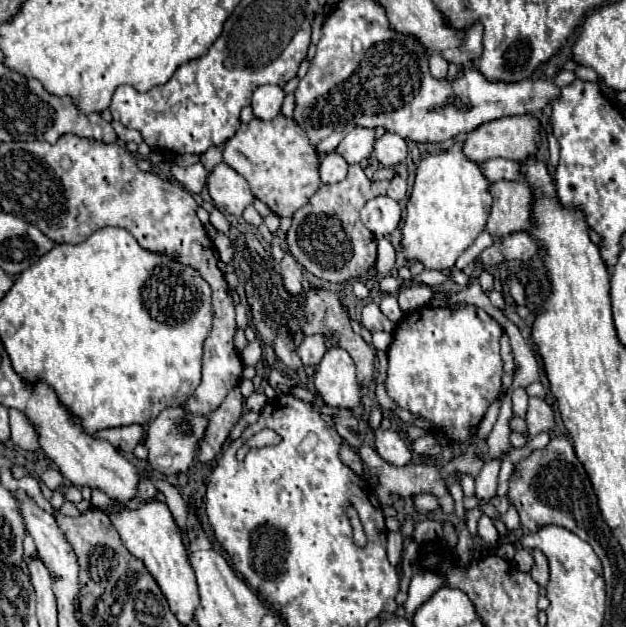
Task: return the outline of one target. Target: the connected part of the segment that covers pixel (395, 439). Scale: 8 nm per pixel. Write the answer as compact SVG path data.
M377 430L375 448L379 456L393 466L405 466L413 456L407 440L403 440L403 436L395 430Z

